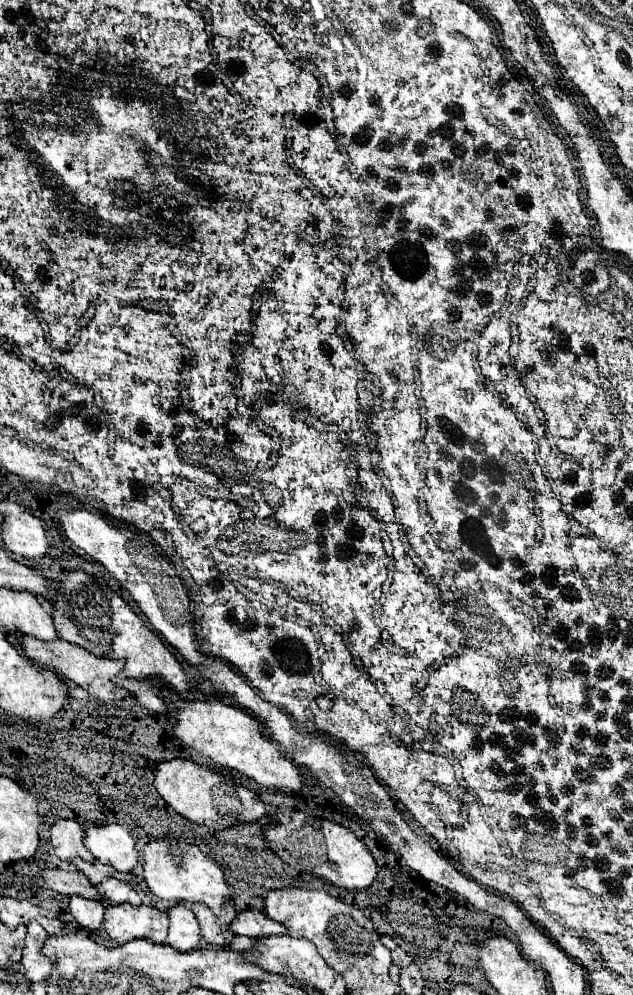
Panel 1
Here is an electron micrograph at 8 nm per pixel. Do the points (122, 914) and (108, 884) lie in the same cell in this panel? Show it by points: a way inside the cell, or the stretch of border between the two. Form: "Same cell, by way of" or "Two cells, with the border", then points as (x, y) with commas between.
Two cells, with the border (107, 906), (114, 906), (116, 904), (123, 903), (129, 903), (129, 905), (134, 906), (141, 905)

